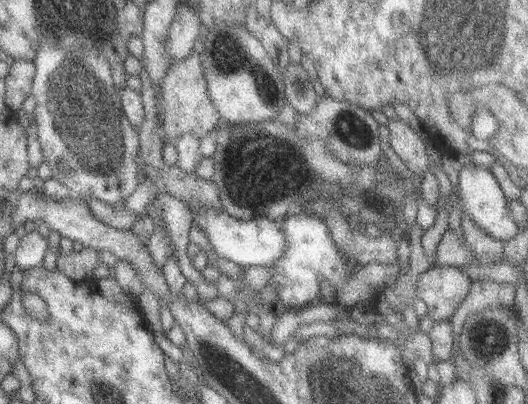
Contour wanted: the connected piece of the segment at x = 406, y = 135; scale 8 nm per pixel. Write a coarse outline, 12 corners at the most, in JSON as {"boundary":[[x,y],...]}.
{"boundary":[[398,118],[386,127],[392,151],[414,175],[430,169],[425,137]]}

